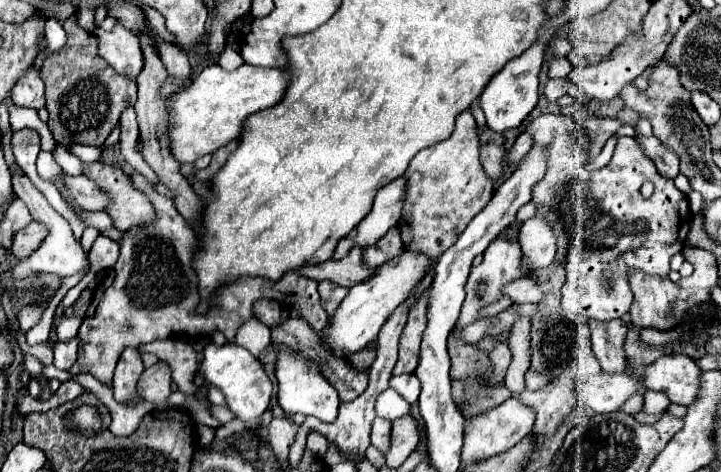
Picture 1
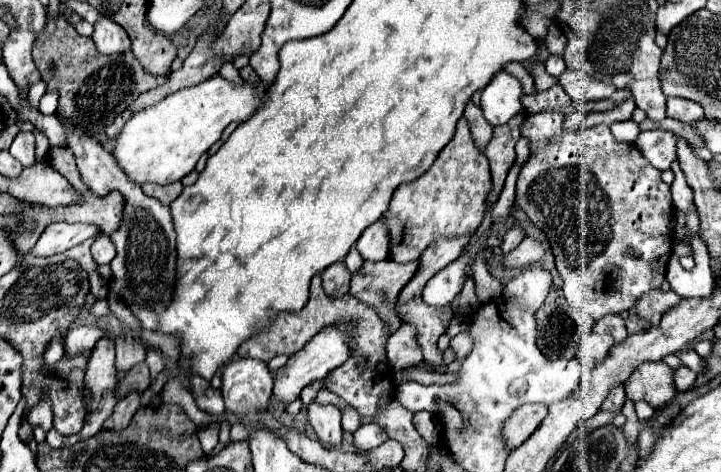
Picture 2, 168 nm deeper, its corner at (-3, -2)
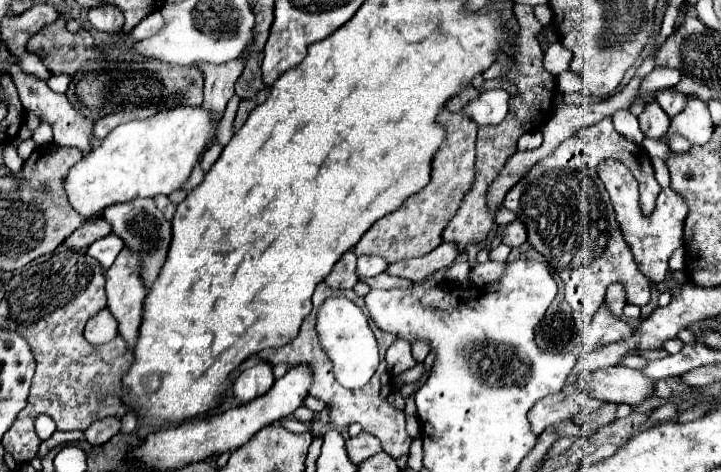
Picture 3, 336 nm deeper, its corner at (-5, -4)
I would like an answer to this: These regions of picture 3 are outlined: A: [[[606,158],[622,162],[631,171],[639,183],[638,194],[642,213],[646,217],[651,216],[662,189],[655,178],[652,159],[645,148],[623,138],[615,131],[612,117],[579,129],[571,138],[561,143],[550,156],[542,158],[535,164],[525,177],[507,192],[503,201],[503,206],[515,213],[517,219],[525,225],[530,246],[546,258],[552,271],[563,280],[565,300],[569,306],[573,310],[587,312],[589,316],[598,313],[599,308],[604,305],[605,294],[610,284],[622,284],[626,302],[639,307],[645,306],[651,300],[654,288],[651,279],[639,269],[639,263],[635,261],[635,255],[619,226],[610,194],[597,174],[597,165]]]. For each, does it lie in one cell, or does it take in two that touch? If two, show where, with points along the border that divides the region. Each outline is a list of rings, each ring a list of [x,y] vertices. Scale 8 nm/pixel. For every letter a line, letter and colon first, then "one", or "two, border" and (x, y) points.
A: one

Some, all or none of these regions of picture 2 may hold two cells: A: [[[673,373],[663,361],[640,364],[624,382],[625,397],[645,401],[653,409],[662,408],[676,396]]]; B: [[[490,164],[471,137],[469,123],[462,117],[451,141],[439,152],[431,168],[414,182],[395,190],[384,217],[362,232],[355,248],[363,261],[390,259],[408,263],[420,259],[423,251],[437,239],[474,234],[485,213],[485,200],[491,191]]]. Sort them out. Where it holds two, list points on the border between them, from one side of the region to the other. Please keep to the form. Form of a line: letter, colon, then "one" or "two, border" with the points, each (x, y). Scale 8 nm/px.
A: one
B: two, border (384, 217), (383, 222), (387, 230), (388, 239), (388, 258)

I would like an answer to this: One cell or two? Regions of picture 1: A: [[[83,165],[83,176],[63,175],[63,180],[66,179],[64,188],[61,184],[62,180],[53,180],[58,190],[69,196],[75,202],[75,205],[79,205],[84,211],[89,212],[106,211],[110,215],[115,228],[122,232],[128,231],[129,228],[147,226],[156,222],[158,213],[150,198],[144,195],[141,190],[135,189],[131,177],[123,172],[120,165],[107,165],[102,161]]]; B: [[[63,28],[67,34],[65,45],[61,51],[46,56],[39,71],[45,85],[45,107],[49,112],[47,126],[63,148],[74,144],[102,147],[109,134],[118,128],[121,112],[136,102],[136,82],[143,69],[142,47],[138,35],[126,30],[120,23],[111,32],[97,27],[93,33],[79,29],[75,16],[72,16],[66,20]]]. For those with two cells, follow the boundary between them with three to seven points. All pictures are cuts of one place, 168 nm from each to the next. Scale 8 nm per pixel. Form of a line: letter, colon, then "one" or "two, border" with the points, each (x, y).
A: two, border (83, 175), (89, 177), (108, 194), (110, 201), (105, 210)
B: two, border (94, 33), (99, 55), (118, 73), (136, 81)

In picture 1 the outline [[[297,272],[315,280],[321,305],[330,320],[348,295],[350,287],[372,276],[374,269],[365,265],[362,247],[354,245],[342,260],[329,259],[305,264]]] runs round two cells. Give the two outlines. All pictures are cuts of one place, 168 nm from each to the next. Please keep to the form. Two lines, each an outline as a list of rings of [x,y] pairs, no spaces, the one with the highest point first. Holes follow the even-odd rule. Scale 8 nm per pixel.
[[[354,245],[342,260],[329,259],[305,264],[297,272],[315,280],[316,284],[326,280],[338,286],[351,287],[372,276],[374,269],[365,265],[362,247]]]
[[[326,280],[316,285],[319,292],[319,299],[321,299],[321,305],[326,311],[327,319],[330,320],[334,317],[335,310],[338,310],[338,307],[341,306],[344,297],[348,295],[350,287],[338,286],[338,284],[332,284],[332,282]]]

